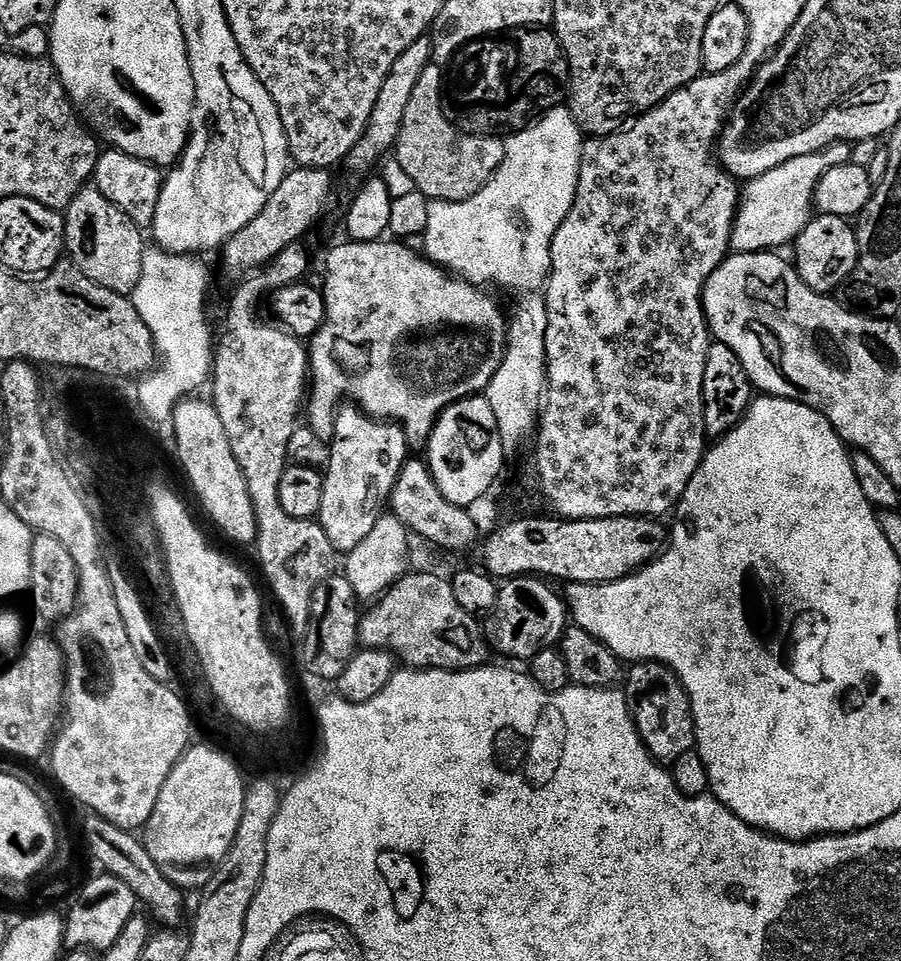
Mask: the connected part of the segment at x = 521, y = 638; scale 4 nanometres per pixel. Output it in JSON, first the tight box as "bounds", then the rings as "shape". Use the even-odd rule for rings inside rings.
{"bounds":[486,576,570,662],"shape":[[[518,576],[499,585],[497,605],[486,620],[486,635],[493,653],[501,652],[512,660],[531,662],[534,654],[555,645],[570,627],[570,613],[565,597],[552,588],[547,579]]]}

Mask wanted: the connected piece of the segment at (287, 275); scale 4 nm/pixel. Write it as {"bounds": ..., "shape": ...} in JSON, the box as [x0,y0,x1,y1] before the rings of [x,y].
{"bounds":[210,244,338,634],"shape":[[[291,244],[269,264],[239,281],[240,289],[233,294],[232,305],[228,308],[224,338],[215,345],[210,400],[218,410],[218,418],[222,418],[222,426],[226,426],[230,450],[234,450],[234,458],[238,458],[238,466],[250,490],[250,500],[254,502],[254,548],[260,551],[260,568],[277,602],[284,607],[293,630],[304,634],[311,622],[314,592],[337,571],[338,553],[316,520],[290,518],[290,514],[282,510],[282,498],[278,498],[282,474],[290,466],[288,451],[296,436],[296,423],[302,420],[310,365],[305,341],[260,313],[264,295],[266,300],[269,294],[307,277],[304,275],[308,272],[308,252],[300,247],[304,246]]]}

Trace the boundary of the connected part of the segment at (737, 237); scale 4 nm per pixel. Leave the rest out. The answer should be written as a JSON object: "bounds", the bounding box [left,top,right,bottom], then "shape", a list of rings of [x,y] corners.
{"bounds":[732,142,853,253],"shape":[[[845,142],[831,144],[828,148],[794,158],[743,185],[740,208],[732,231],[733,253],[769,252],[780,250],[783,244],[791,245],[814,215],[814,201],[818,182],[836,164],[846,164],[853,159],[853,145]]]}

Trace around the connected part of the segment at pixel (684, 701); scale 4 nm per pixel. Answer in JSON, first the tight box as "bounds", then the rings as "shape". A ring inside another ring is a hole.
{"bounds":[622,662,696,766],"shape":[[[636,662],[627,669],[626,683],[622,691],[628,699],[628,709],[632,715],[632,721],[636,723],[638,734],[642,742],[647,746],[649,754],[661,765],[671,766],[676,763],[682,754],[693,751],[696,747],[696,723],[692,717],[692,703],[682,686],[682,682],[665,664],[654,664],[651,662]]]}

